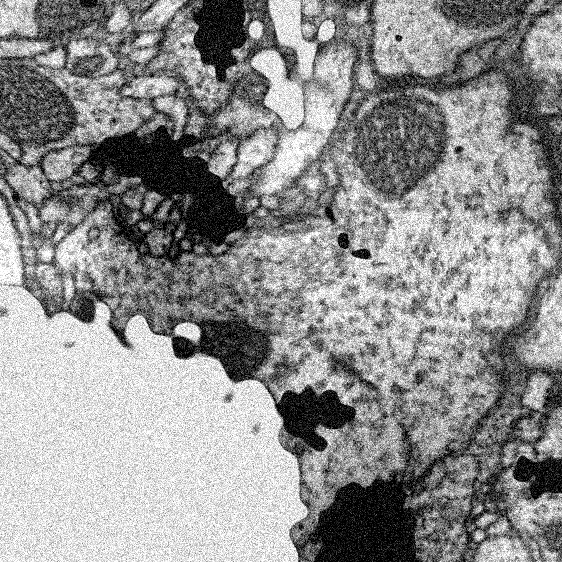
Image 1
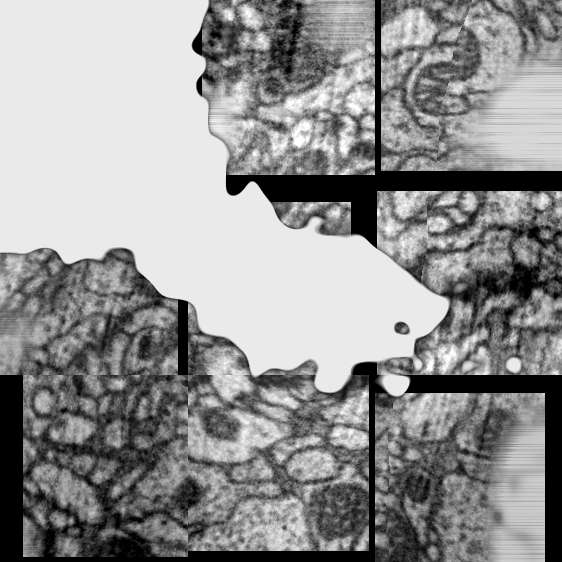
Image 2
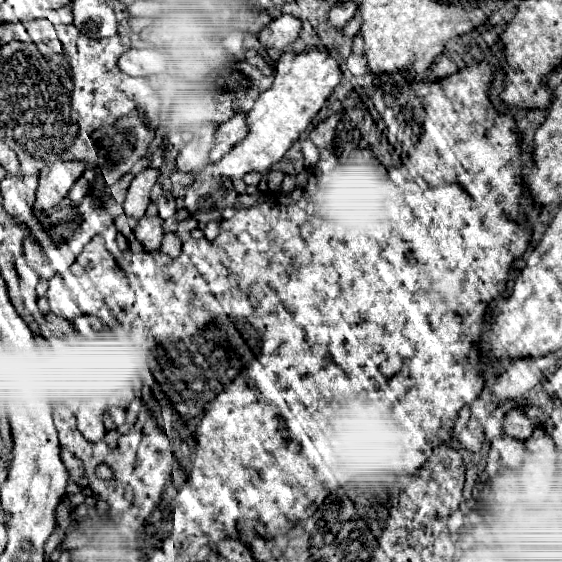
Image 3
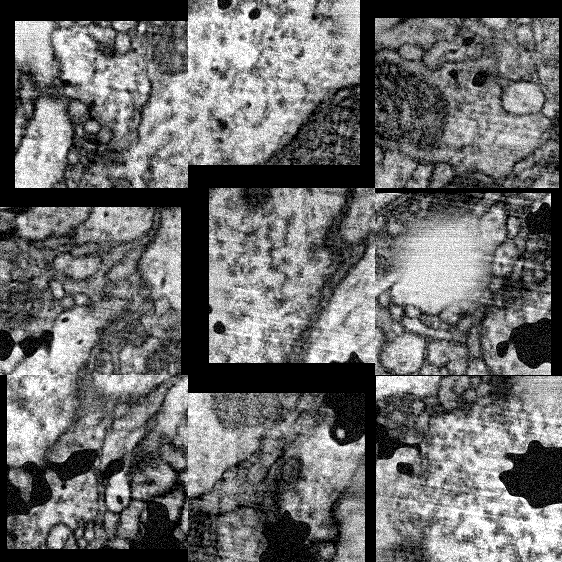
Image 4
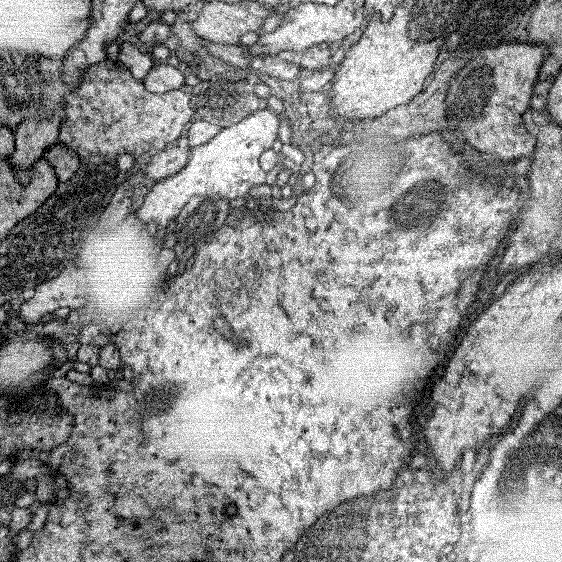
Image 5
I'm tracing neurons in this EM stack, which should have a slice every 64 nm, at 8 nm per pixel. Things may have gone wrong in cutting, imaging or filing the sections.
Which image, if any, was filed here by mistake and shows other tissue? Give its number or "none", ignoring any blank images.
2

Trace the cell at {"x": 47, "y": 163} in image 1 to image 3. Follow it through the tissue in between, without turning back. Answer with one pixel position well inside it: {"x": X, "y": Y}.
{"x": 55, "y": 182}

